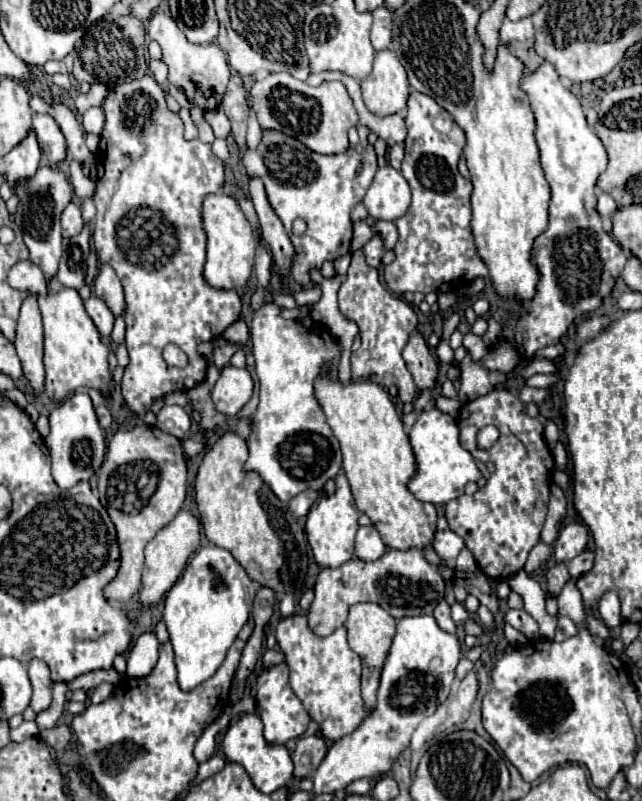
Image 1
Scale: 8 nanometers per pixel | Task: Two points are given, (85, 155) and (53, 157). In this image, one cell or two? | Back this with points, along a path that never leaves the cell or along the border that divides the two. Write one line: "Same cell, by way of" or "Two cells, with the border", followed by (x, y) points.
Two cells, with the border (34, 113), (48, 114), (51, 115), (51, 118), (55, 119), (65, 137), (69, 159)

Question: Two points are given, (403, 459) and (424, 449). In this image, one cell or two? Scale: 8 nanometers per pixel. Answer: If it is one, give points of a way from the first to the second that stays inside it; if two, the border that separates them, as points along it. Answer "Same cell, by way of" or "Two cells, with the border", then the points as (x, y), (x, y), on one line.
Two cells, with the border (407, 430), (413, 452), (415, 453), (415, 460), (417, 461), (417, 472), (415, 472), (415, 476), (409, 482), (409, 490), (417, 500), (435, 505)

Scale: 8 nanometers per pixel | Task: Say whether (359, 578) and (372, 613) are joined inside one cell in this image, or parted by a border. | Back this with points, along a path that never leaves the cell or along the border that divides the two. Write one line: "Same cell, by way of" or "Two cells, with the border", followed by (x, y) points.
Two cells, with the border (344, 625), (348, 618), (349, 608), (355, 604), (365, 602), (379, 604), (379, 606), (383, 607), (383, 610), (386, 610), (396, 620)

